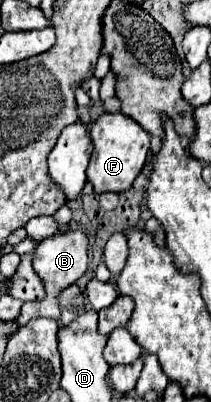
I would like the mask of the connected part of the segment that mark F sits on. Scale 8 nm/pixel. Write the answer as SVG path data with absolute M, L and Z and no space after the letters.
M103 113L91 127L91 139L95 149L87 167L87 181L95 187L95 193L127 191L147 163L149 133L123 113Z

